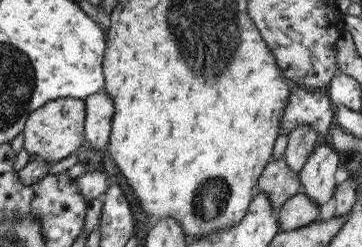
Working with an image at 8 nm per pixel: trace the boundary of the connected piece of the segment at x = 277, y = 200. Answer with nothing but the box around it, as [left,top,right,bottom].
[255,156,301,211]

